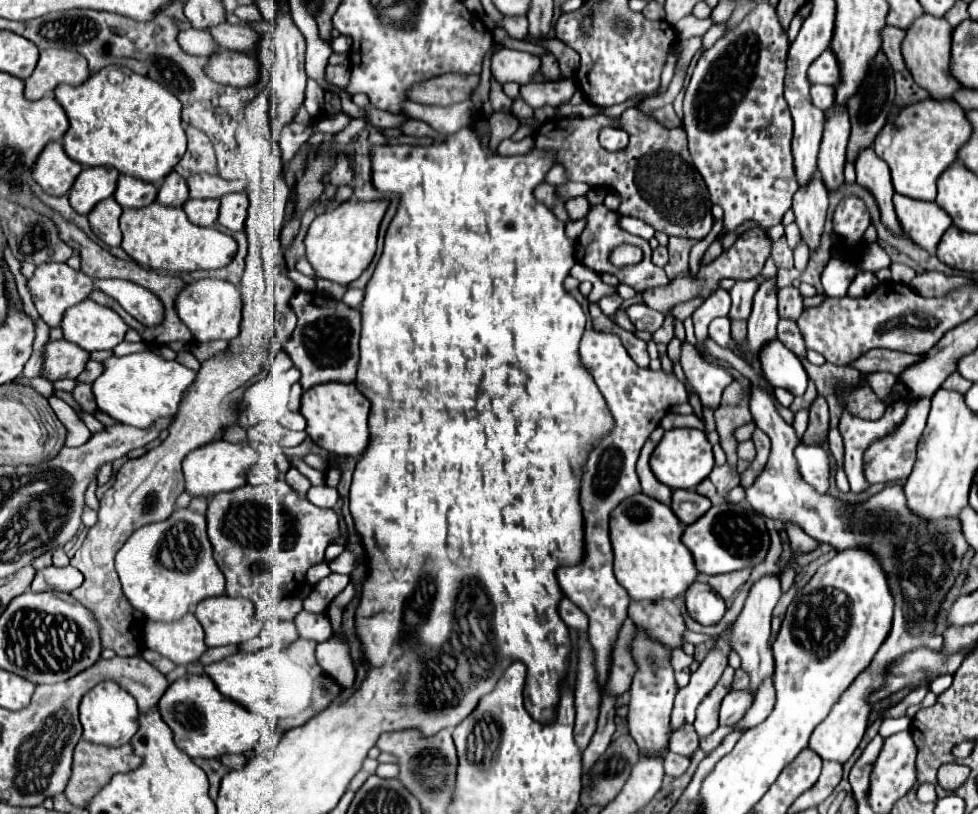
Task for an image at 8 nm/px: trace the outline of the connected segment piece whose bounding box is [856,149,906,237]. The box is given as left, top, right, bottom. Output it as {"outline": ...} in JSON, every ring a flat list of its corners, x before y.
{"outline":[[864,149,864,151,860,151,860,157,856,159,856,177,858,177,858,183,862,187,866,187,872,193,872,197,876,199,882,225,886,225,892,231,892,235,906,237,906,233,902,231,900,221,896,217,894,205,892,205,894,187,890,181,888,165,880,157,876,157,876,153,872,149]]}

